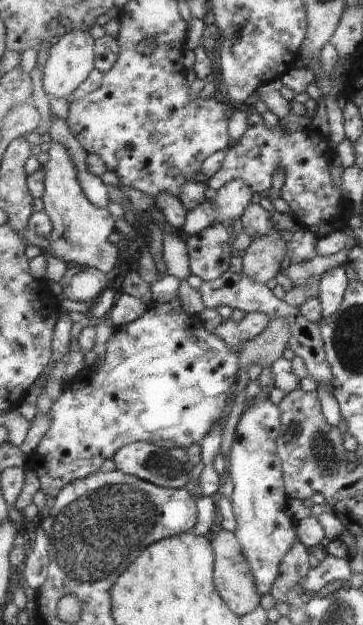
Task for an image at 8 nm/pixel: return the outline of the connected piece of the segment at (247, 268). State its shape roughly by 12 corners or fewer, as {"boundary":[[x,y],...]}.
{"boundary":[[273,226],[245,249],[241,272],[259,283],[279,275],[288,243]]}

